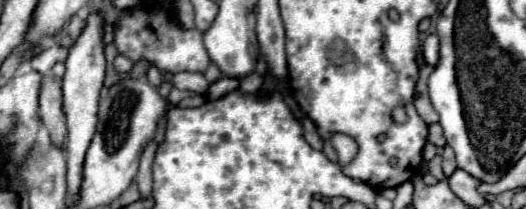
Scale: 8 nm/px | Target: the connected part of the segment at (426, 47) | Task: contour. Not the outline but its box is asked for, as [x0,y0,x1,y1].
[423,34,439,66]

